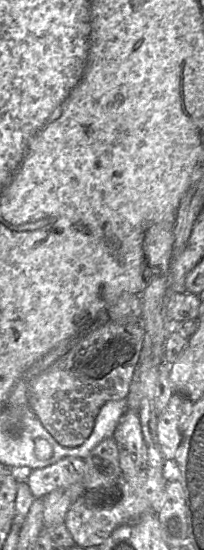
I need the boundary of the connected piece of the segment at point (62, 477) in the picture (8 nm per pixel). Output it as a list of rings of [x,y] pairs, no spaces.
[[[64,457],[50,466],[33,469],[26,480],[33,496],[43,499],[58,488],[82,484],[85,468],[84,459]]]

